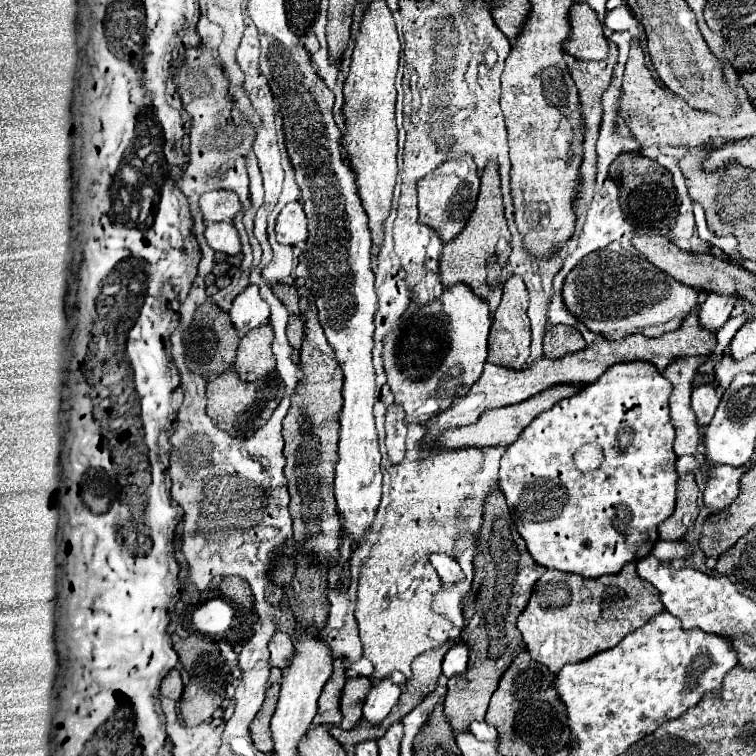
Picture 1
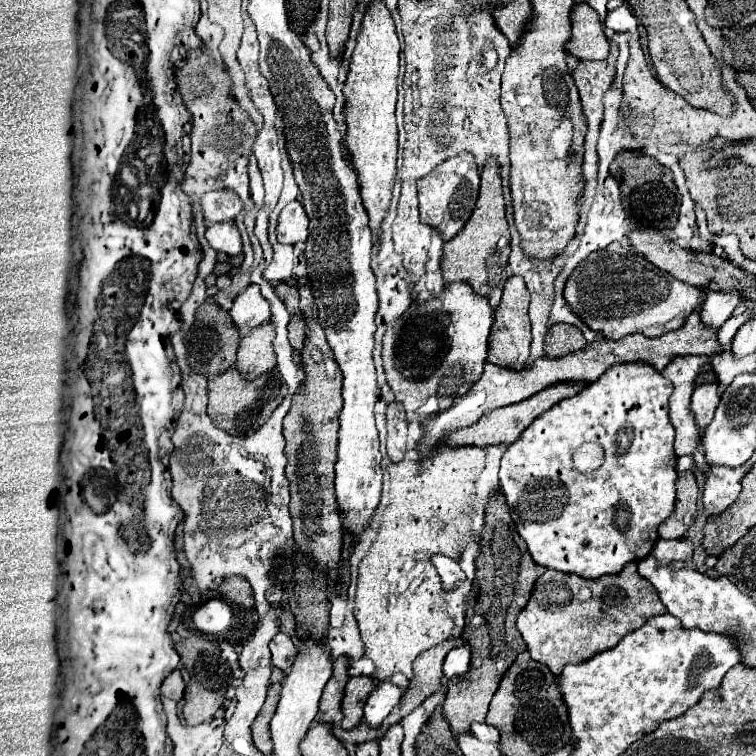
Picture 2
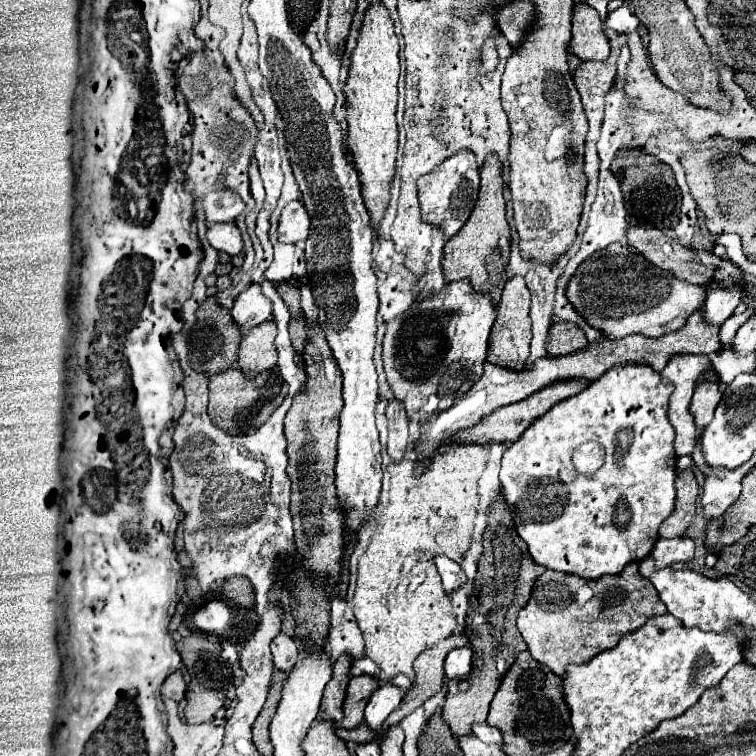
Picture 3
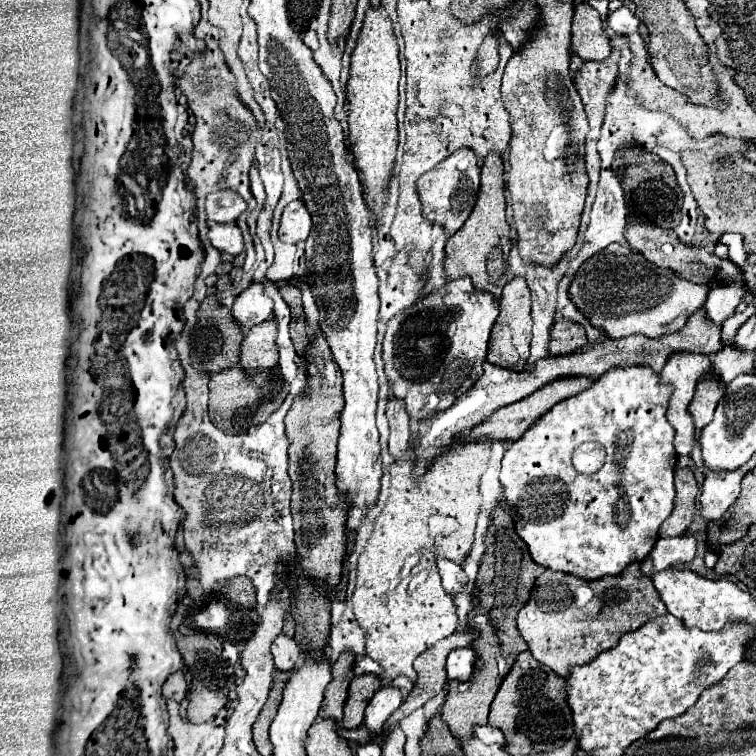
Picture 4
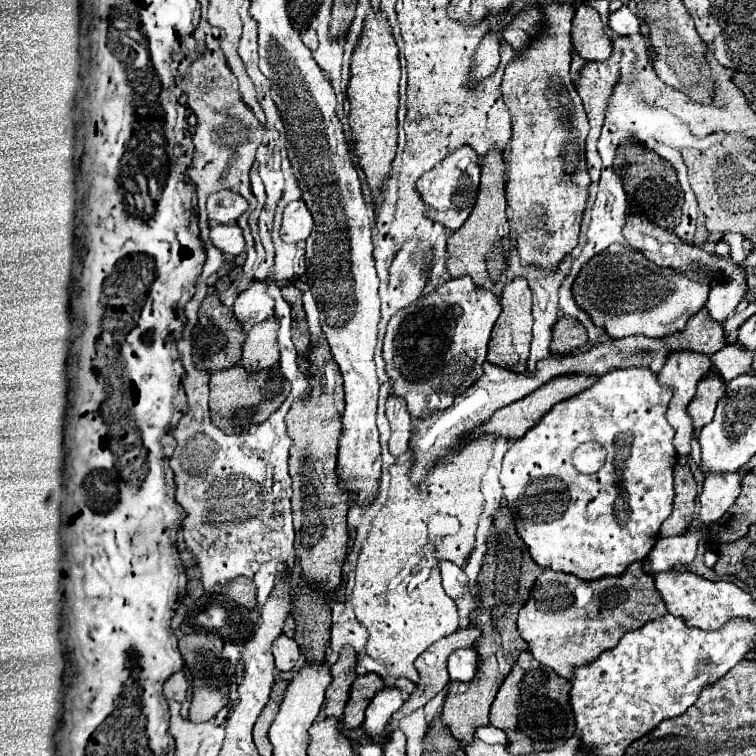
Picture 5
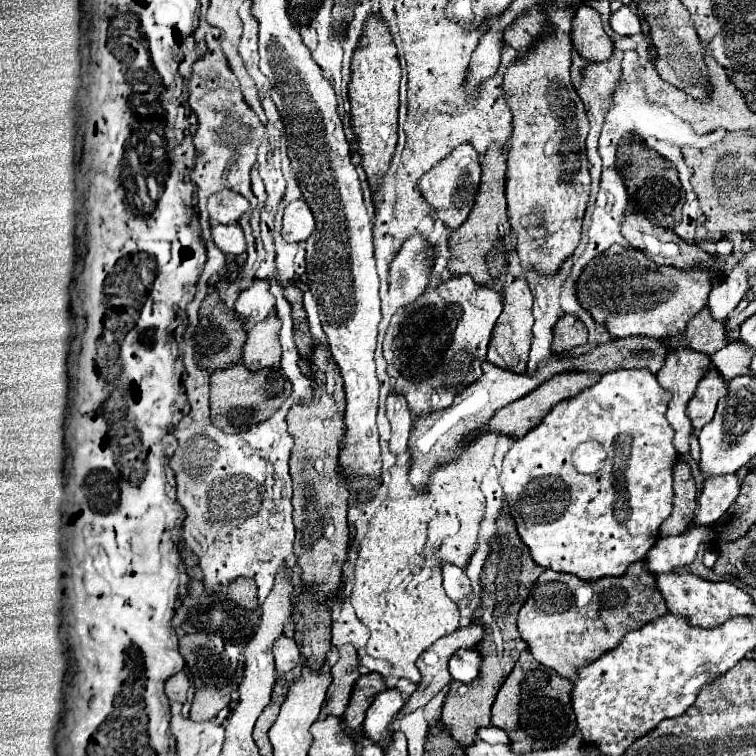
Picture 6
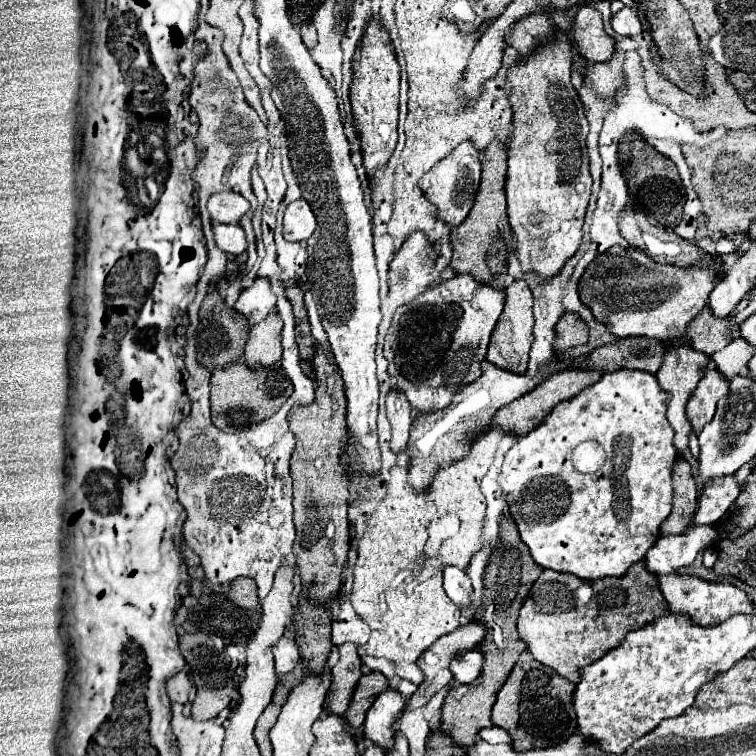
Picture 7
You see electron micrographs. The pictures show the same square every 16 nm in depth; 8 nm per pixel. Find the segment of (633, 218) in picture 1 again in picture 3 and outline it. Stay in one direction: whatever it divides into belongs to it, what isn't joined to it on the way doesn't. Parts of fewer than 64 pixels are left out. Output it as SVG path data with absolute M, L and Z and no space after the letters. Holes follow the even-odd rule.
M622 148L616 152L612 162L612 172L618 176L626 200L626 210L630 218L638 218L642 224L656 228L674 228L680 220L682 192L674 180L674 172L668 164L658 162L654 156L644 154L642 148Z

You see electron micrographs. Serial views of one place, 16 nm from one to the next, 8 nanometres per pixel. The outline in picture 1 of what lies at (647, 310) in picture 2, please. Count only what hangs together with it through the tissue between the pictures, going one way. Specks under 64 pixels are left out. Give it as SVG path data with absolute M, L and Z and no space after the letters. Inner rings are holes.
M618 242L608 244L600 252L588 254L564 282L564 302L592 332L608 340L622 340L628 334L644 334L648 338L678 330L684 318L698 306L702 290L674 280L644 258L624 250Z

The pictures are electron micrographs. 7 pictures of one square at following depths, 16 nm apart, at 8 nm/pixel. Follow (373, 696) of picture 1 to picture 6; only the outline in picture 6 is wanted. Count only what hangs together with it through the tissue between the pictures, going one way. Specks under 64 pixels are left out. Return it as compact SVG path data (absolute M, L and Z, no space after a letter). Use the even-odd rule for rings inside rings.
M388 688L386 692L376 694L372 706L366 710L366 720L364 720L364 736L372 740L374 744L382 746L392 740L392 722L394 716L402 710L404 698L398 690Z

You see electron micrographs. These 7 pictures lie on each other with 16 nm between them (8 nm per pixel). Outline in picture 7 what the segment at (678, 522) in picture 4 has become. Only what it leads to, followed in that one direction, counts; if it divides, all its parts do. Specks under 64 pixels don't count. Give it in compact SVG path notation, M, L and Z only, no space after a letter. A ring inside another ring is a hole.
M682 456L674 464L672 486L674 486L674 508L660 526L660 534L664 534L664 536L686 532L686 528L692 522L694 512L696 512L694 476L692 476L690 464Z

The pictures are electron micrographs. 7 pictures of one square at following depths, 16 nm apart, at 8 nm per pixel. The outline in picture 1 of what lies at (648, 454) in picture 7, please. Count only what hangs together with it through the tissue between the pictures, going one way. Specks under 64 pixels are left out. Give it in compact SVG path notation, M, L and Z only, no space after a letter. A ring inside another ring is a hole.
M626 362L626 364L618 364L608 368L596 382L586 384L576 396L560 400L558 404L554 404L550 410L546 410L544 414L540 414L536 420L532 420L532 424L518 436L516 442L512 442L502 460L500 460L500 488L506 496L506 504L512 512L514 524L520 532L520 536L524 538L528 552L532 554L536 564L542 564L544 568L554 568L560 572L572 572L578 574L582 578L600 578L604 574L618 574L624 564L628 562L636 562L644 556L648 556L652 552L652 546L658 540L658 526L660 522L664 522L672 512L674 512L674 498L676 498L676 454L672 448L674 442L674 428L670 424L670 416L668 416L668 398L672 394L672 384L668 384L668 380L664 380L664 376L648 362ZM586 442L596 442L598 446L602 446L604 450L604 462L600 468L596 468L594 472L586 472L582 474L576 466L574 466L574 452L586 444Z

